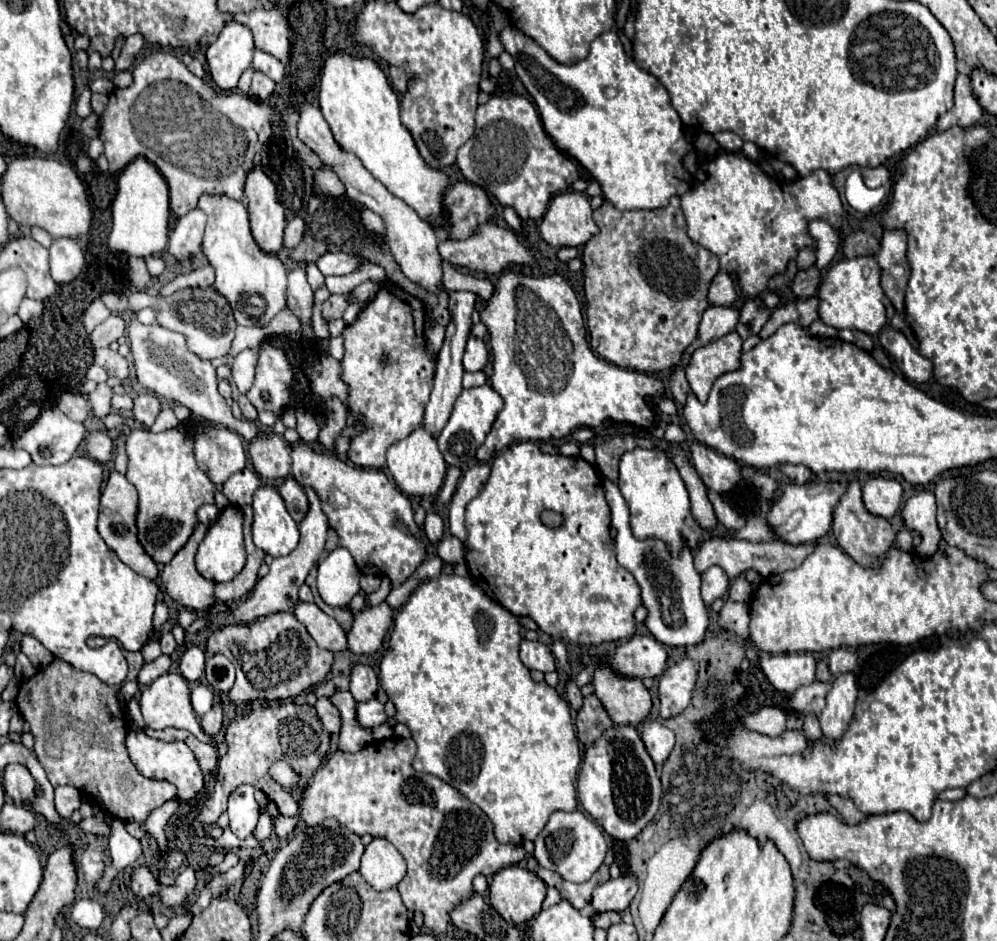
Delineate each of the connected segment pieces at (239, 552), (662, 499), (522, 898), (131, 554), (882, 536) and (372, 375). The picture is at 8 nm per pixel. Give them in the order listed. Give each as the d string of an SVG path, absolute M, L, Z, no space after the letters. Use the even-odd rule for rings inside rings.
M234 504L226 506L218 514L218 518L210 524L210 528L208 528L198 552L196 552L196 568L206 580L230 582L244 568L246 552L244 552L244 540L242 540L242 524L244 524L244 514Z
M634 448L630 452L624 452L624 456L620 458L618 488L630 508L630 526L632 526L632 532L636 538L646 540L648 536L656 536L658 540L664 540L668 544L668 550L672 556L678 556L682 552L684 540L688 540L690 548L694 548L694 550L698 548L702 528L700 528L700 524L696 524L696 518L690 512L690 498L688 498L686 484L682 482L676 466L666 456L666 452L662 452L660 448Z
M516 864L498 870L490 882L490 904L510 924L528 922L534 914L540 912L544 898L546 898L546 884L536 874L530 874L528 870Z
M116 470L110 474L106 488L102 490L100 496L100 514L98 514L98 534L104 538L106 546L110 550L114 550L118 554L118 558L128 564L134 572L142 574L144 578L152 580L154 584L158 582L158 566L152 560L152 556L148 556L148 552L144 552L144 548L140 548L140 540L138 540L138 528L136 528L136 508L138 508L138 496L136 496L136 488L126 480L126 476L118 474Z
M858 480L850 482L848 492L842 496L842 500L838 502L838 506L834 508L834 526L832 526L832 532L836 536L838 546L848 556L852 556L860 566L864 566L864 568L878 568L882 564L884 556L888 554L888 550L892 548L894 540L896 540L896 534L894 534L892 526L890 526L890 522L884 520L884 518L872 516L864 508Z
M384 284L382 290L374 296L374 300L362 310L358 320L352 326L344 328L342 336L344 336L344 348L346 348L342 358L342 378L350 386L350 404L354 412L362 414L368 426L366 432L352 438L348 460L358 468L382 468L386 464L386 450L422 424L424 406L432 390L436 364L430 360L430 354L426 350L424 304L414 296L410 296L408 292L400 290L398 286ZM382 354L390 356L388 366L380 362Z

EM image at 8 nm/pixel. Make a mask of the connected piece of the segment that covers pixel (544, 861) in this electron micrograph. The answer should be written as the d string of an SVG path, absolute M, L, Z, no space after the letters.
M554 812L544 830L534 840L534 858L540 866L558 872L564 880L586 882L602 866L606 856L606 838L596 822L582 812Z

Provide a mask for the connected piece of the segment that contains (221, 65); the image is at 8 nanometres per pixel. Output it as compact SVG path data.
M228 22L218 40L206 50L206 62L214 84L224 92L236 90L240 74L252 64L254 50L250 28Z

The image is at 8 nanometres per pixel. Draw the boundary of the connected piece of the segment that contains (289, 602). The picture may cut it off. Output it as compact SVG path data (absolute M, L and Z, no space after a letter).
M304 486L304 492L308 496L310 508L308 508L308 514L304 516L304 520L300 522L300 542L298 542L296 550L284 558L274 558L274 562L270 564L270 572L256 582L250 596L246 600L238 600L234 604L232 614L236 618L236 624L250 624L252 620L258 620L262 616L282 612L282 610L292 610L298 604L298 588L304 584L310 568L320 558L320 554L324 550L324 542L326 542L326 530L328 530L328 518L322 512L322 504L320 504L320 498L316 496L316 490Z

